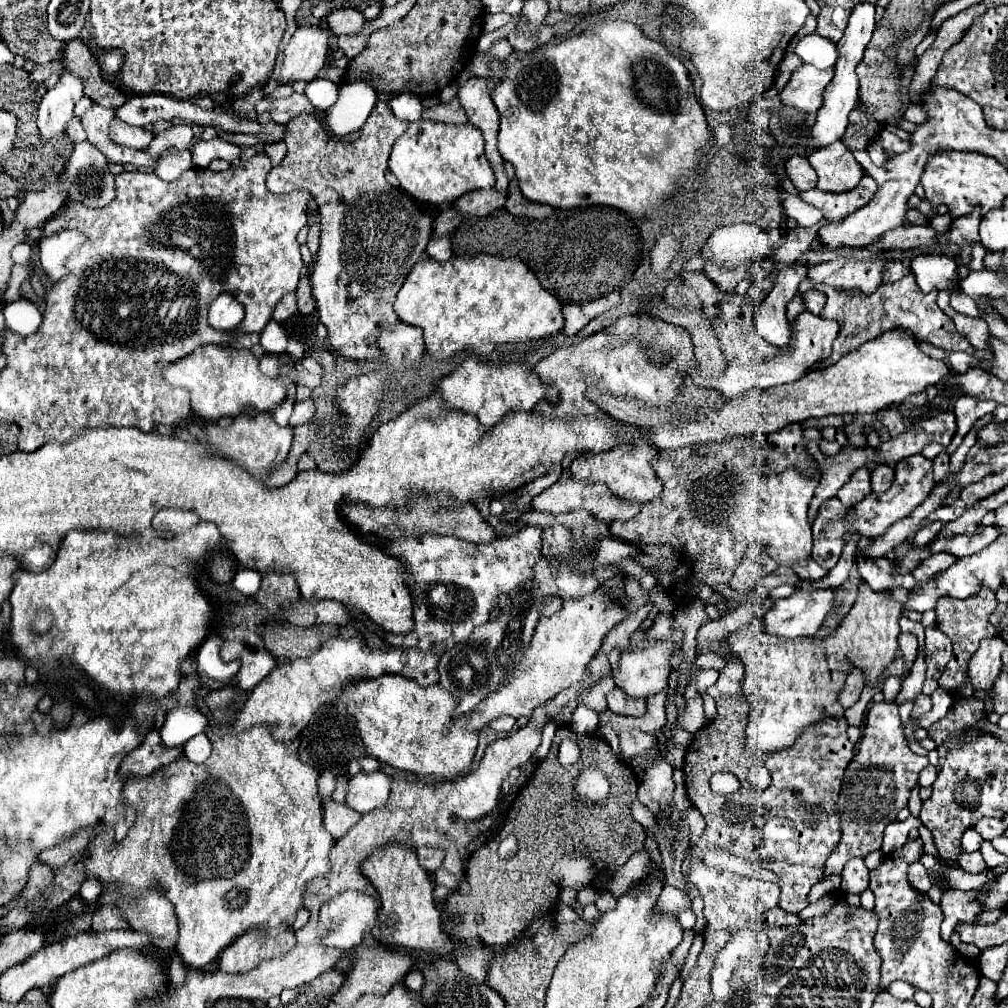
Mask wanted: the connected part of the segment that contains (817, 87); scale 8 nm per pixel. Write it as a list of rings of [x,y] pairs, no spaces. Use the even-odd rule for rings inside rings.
[[[799,65],[785,89],[779,93],[787,107],[803,113],[813,113],[823,105],[823,93],[833,77],[833,69],[817,69],[813,65]]]

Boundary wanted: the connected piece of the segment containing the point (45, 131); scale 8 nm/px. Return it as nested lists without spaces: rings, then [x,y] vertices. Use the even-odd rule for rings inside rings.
[[[63,73],[59,83],[45,93],[39,105],[37,127],[43,139],[51,139],[65,133],[67,123],[73,119],[73,107],[81,97],[83,81],[79,81],[79,77],[71,73]]]

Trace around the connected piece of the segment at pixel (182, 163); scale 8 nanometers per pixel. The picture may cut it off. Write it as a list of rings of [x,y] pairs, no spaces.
[[[183,151],[183,153],[169,153],[159,157],[159,163],[155,167],[155,173],[163,179],[163,181],[173,181],[177,179],[183,171],[193,167],[193,155],[191,151]]]

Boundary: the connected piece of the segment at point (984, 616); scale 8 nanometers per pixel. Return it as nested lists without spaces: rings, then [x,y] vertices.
[[[981,589],[975,597],[967,597],[967,599],[951,599],[951,597],[943,597],[939,599],[939,605],[935,607],[937,611],[937,627],[949,635],[949,639],[953,641],[953,657],[947,663],[941,679],[939,679],[939,687],[943,687],[945,691],[955,691],[957,687],[961,687],[967,679],[967,661],[971,659],[971,655],[975,653],[975,649],[979,647],[981,639],[993,639],[995,637],[995,627],[989,623],[989,615],[993,613],[993,609],[997,607],[997,599],[995,593],[989,589]]]

